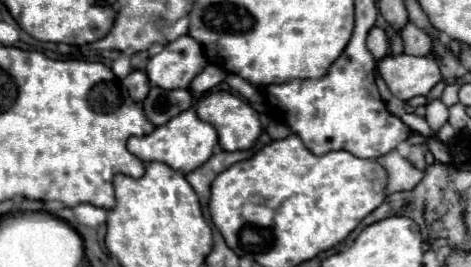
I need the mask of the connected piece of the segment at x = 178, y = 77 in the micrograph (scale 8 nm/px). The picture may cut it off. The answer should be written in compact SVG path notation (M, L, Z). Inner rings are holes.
M180 36L148 60L146 74L158 88L188 88L192 78L200 74L206 64L208 60L202 46L190 36Z

